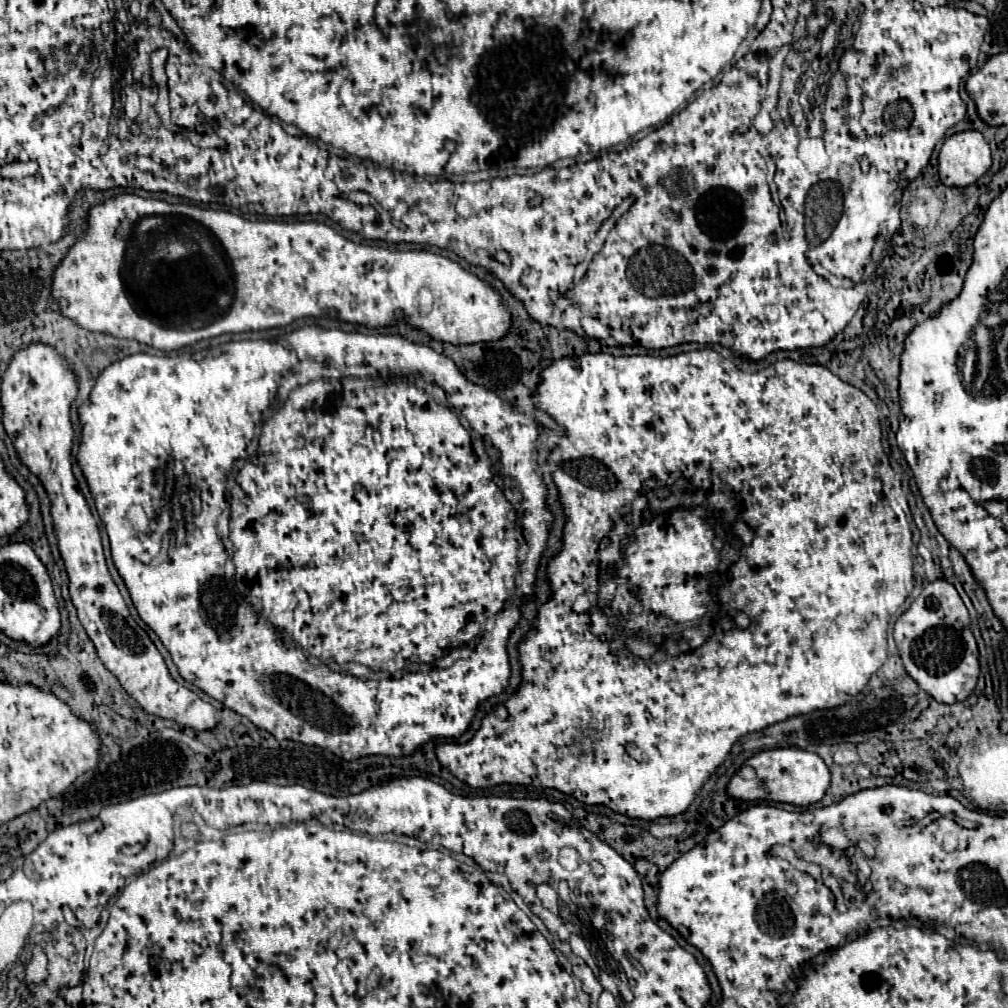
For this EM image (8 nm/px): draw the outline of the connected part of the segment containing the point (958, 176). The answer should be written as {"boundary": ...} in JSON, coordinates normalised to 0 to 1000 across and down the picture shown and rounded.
{"boundary":[[[949,131],[938,137],[932,151],[932,177],[938,185],[961,185],[983,165],[983,149],[973,131]]]}

